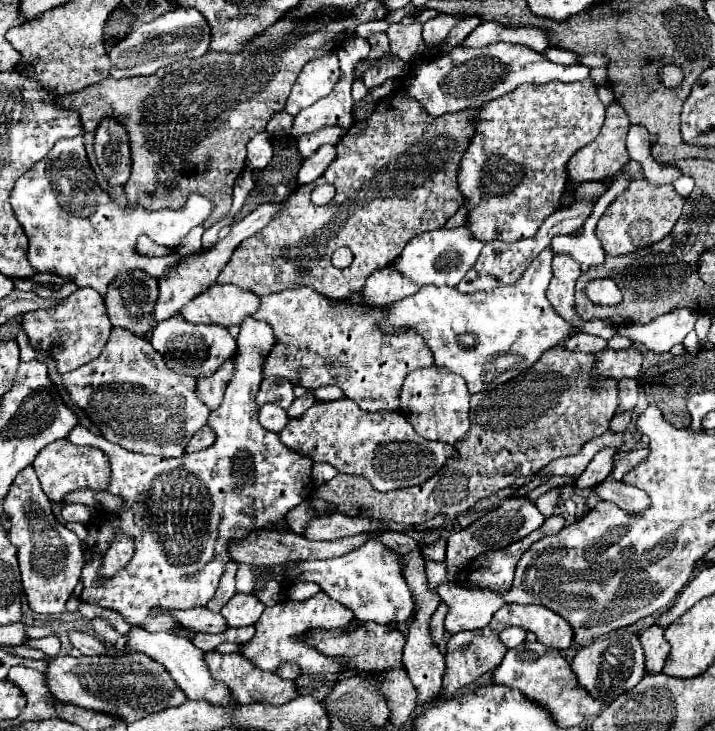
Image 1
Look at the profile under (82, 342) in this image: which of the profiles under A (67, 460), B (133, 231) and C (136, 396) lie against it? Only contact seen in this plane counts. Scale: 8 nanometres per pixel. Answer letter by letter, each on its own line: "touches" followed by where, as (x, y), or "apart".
A: apart
B: touches (94, 290)
C: touches (91, 360)

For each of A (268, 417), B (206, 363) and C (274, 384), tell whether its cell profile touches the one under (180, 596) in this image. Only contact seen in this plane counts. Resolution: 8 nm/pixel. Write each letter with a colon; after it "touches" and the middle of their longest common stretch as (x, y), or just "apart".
A: touches (262, 425)
B: touches (235, 347)
C: touches (256, 393)

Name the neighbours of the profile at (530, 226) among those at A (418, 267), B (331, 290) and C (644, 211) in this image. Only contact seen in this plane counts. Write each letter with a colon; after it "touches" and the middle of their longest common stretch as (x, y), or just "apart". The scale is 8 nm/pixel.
A: touches (474, 235)
B: touches (458, 169)
C: apart

